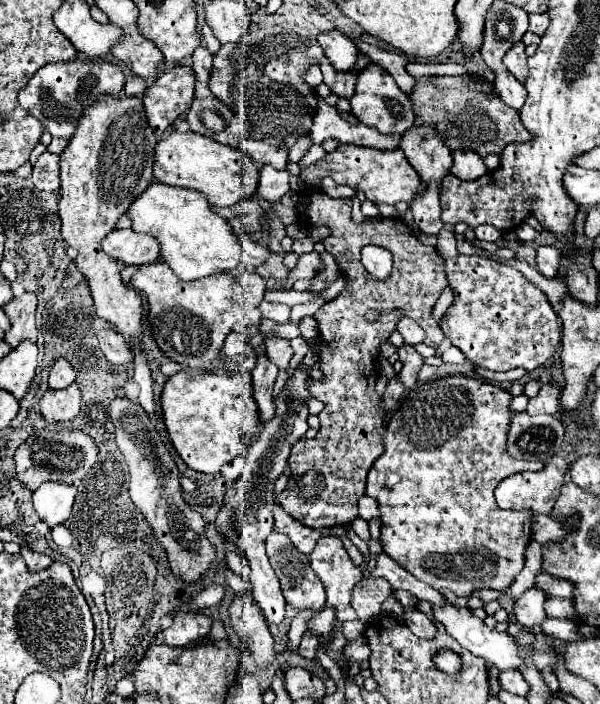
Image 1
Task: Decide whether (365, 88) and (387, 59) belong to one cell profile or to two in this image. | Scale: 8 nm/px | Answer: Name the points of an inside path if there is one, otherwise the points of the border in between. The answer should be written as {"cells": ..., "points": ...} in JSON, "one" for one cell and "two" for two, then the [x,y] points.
{"cells":"two","points":[[371,62],[377,63],[380,67],[386,69],[394,78],[394,81],[396,81],[398,87],[408,96]]}

